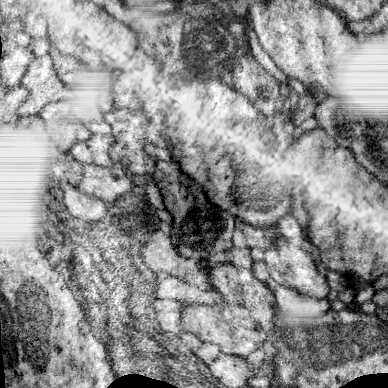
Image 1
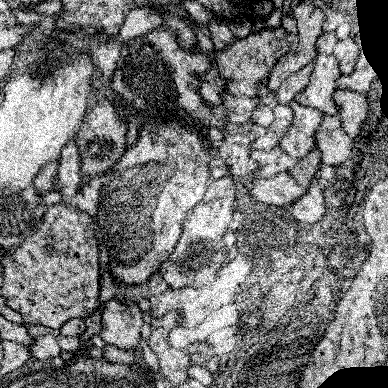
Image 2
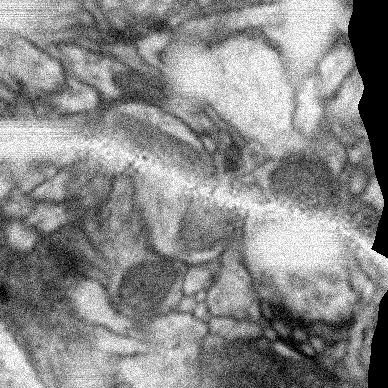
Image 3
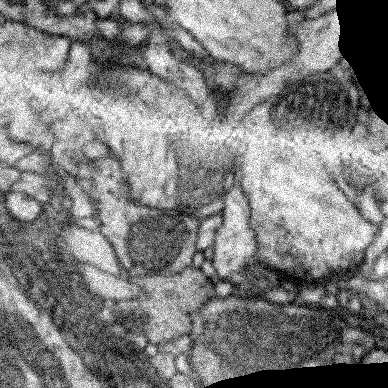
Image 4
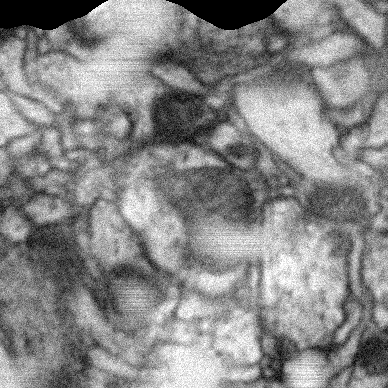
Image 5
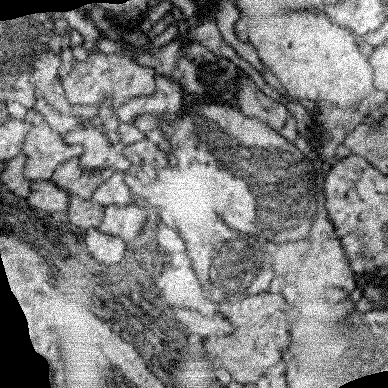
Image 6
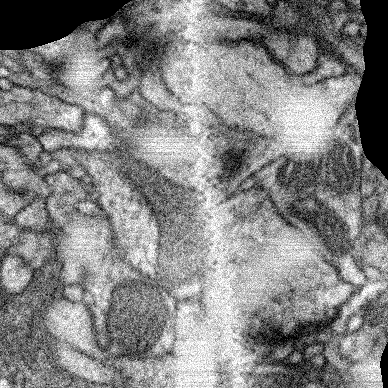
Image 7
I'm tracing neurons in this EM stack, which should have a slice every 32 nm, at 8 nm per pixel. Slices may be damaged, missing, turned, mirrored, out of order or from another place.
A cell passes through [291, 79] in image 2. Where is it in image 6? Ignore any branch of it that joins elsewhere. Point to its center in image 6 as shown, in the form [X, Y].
[63, 125]

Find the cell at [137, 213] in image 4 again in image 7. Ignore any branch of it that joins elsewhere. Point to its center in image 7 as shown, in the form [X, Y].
[127, 315]

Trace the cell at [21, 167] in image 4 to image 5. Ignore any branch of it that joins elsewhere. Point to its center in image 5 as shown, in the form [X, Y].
[54, 183]

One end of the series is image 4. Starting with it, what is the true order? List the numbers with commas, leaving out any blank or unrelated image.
4, 7, 6, 3, 1, 5, 2

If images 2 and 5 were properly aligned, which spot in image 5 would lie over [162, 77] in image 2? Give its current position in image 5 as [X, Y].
[163, 118]

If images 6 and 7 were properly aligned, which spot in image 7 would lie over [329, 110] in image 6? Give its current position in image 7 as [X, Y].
[255, 141]

